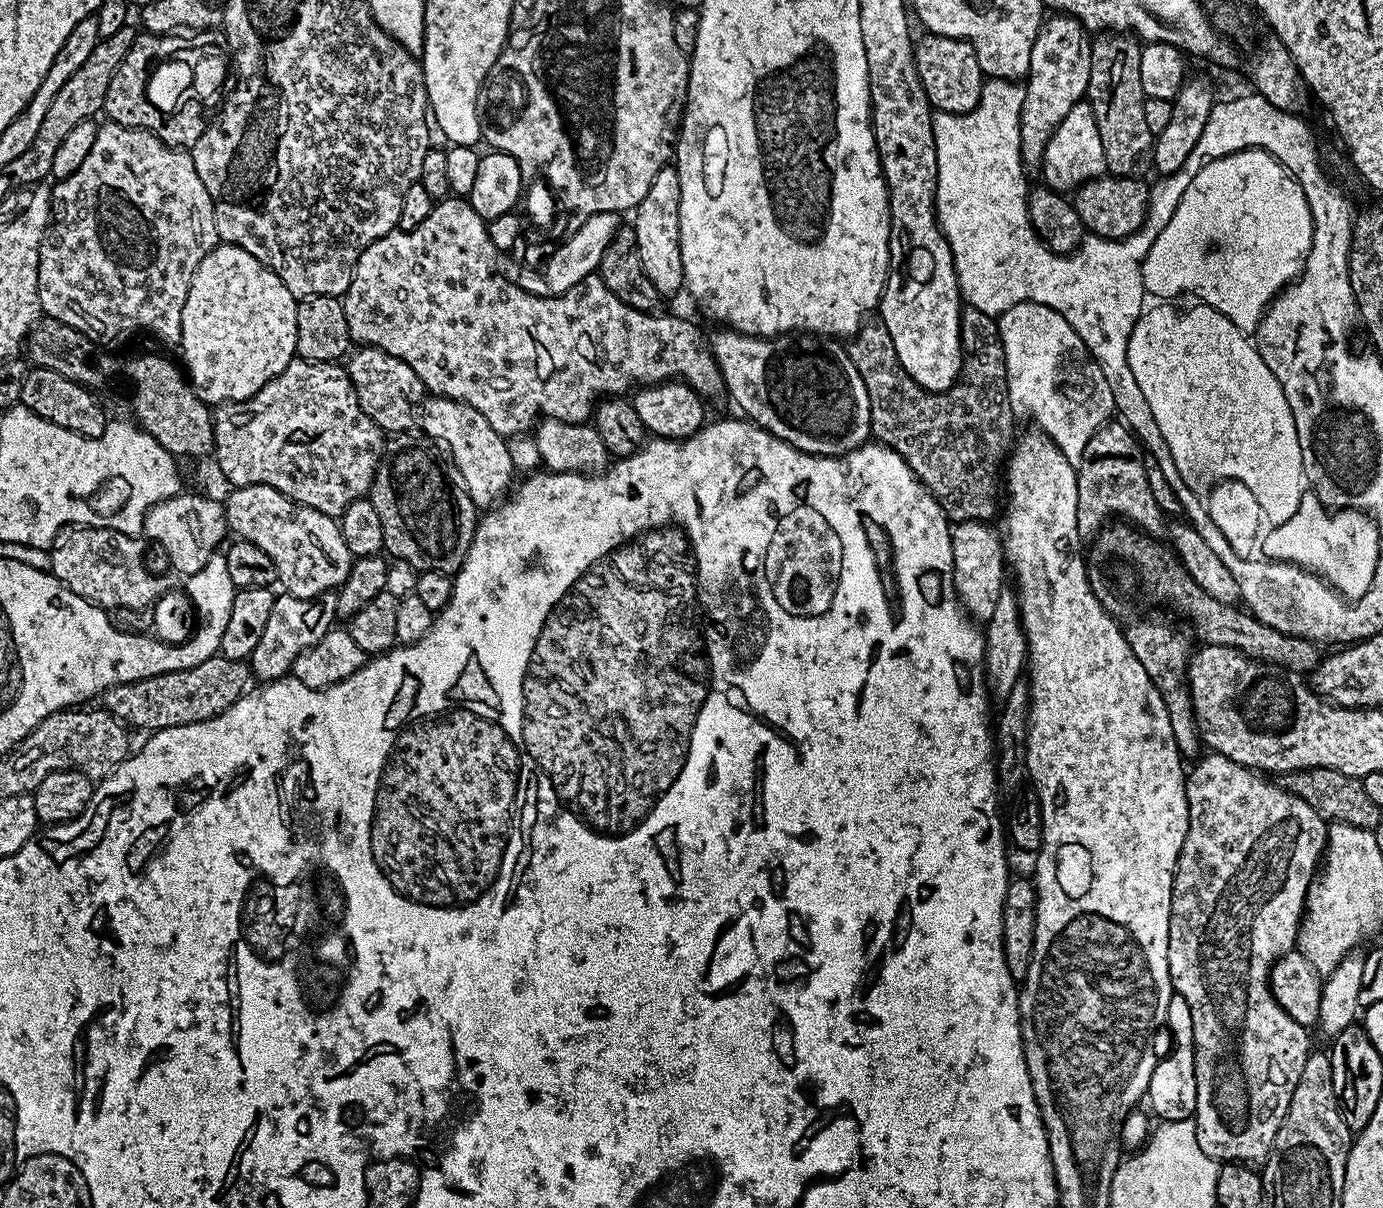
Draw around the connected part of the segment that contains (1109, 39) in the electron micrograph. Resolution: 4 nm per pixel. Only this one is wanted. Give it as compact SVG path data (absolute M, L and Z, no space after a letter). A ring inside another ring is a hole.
M1100 34L1092 40L1086 100L1092 106L1098 138L1102 138L1105 169L1113 176L1140 178L1145 175L1144 171L1152 168L1154 133L1146 126L1141 47L1141 41L1128 34Z

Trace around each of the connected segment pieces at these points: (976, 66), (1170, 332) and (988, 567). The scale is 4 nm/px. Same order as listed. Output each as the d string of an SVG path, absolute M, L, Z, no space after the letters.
M925 35L925 40L915 45L918 78L928 95L928 103L942 112L973 112L980 102L986 83L984 71L972 44L949 36Z
M1156 302L1152 309L1141 311L1136 324L1132 327L1132 333L1128 339L1128 365L1134 374L1134 382L1142 390L1146 402L1150 402L1150 410L1154 414L1154 422L1158 430L1162 430L1162 438L1166 438L1166 446L1170 446L1170 454L1178 466L1178 474L1190 486L1190 490L1197 494L1208 494L1215 484L1224 480L1237 480L1250 487L1253 492L1258 492L1258 458L1262 458L1260 452L1260 438L1268 438L1268 470L1274 468L1274 446L1286 444L1286 458L1284 468L1280 470L1292 470L1286 468L1286 464L1292 466L1292 452L1296 452L1295 437L1292 422L1288 426L1270 426L1270 402L1276 400L1274 406L1278 410L1286 410L1286 401L1280 396L1277 387L1278 378L1262 362L1260 352L1255 343L1245 333L1232 327L1230 318L1226 318L1218 310L1214 310L1208 304L1193 303L1193 308L1185 312L1179 312L1171 308L1171 303Z
M968 520L951 529L952 585L956 588L956 599L959 600L961 609L973 621L980 620L976 622L988 621L994 614L994 606L998 606L1001 595L1005 591L1006 562L1002 544L997 533L993 529L992 533L988 527L987 523Z

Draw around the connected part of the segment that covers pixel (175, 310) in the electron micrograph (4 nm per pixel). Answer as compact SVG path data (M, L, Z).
M104 122L99 125L97 130L97 138L94 144L90 147L90 152L86 154L85 161L82 162L78 170L74 174L70 174L64 180L56 180L52 188L52 223L44 232L44 241L40 243L40 261L38 262L38 298L40 299L40 310L45 317L62 322L66 326L70 326L74 330L78 330L86 338L90 338L93 345L100 346L100 344L112 344L115 340L124 340L131 332L153 332L156 336L161 336L164 340L181 339L180 327L182 326L182 310L186 306L188 295L190 294L190 286L194 274L198 270L198 266L202 262L202 258L206 258L217 247L218 237L216 234L216 215L214 214L214 204L212 202L211 194L206 190L206 186L202 186L202 178L198 178L198 170L194 170L194 162L191 155L187 151L170 148L163 144L160 139L152 135L151 132L143 132L140 128L127 128L121 124L113 124L111 122Z

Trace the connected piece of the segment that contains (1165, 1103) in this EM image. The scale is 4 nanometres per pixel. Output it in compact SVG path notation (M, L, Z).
M1173 994L1168 1007L1167 1031L1172 1031L1172 1053L1157 1063L1152 1071L1146 1093L1147 1103L1152 1103L1161 1121L1191 1120L1196 1111L1196 1075L1194 1074L1194 1022L1186 998Z

